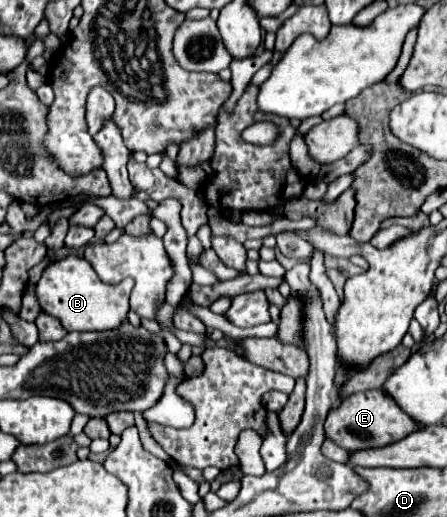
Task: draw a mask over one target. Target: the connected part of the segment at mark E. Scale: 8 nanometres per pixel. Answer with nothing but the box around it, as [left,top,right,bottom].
[324,390,424,452]

